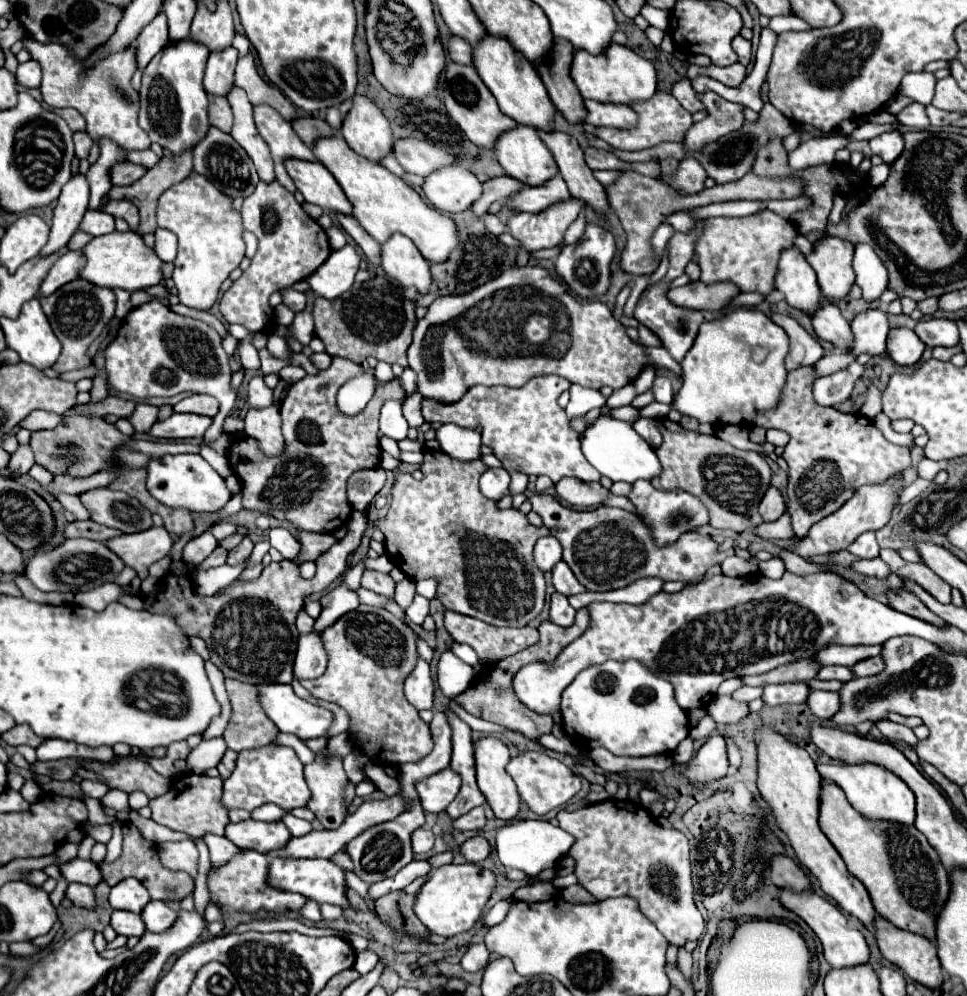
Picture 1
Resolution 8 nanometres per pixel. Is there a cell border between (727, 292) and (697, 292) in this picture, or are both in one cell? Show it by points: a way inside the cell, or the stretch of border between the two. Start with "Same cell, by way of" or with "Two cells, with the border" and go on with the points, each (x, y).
Same cell, by way of (712, 293)

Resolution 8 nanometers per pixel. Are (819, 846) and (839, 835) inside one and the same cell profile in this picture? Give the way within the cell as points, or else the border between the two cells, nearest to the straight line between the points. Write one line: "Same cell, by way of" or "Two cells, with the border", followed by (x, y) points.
Two cells, with the border (823, 784), (818, 825), (820, 825), (824, 835), (829, 838), (830, 843), (833, 844), (841, 858), (845, 861), (849, 872), (864, 884)

